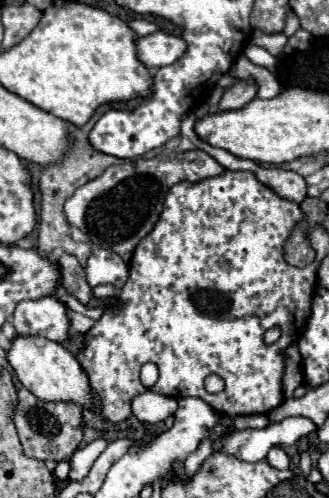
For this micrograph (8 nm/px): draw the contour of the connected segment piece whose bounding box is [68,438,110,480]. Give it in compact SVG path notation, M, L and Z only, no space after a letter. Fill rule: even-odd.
M98 438L98 440L92 440L90 444L86 444L84 448L78 448L74 452L74 456L70 458L70 474L68 474L68 478L70 480L82 480L90 472L90 466L94 464L94 460L102 454L102 450L108 444L110 444L108 440Z

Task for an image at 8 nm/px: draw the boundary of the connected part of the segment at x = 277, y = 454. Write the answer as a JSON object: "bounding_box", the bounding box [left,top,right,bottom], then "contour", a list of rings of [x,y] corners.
{"bounding_box":[266,446,290,470],"contour":[[[274,446],[274,448],[268,452],[268,458],[266,458],[266,460],[268,460],[268,464],[272,464],[272,468],[278,468],[278,470],[286,470],[288,464],[290,464],[286,452],[284,452],[282,448],[278,448],[278,446]]]}

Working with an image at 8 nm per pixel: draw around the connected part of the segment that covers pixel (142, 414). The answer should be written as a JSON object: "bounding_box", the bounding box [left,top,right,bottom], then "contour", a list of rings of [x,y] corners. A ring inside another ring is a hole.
{"bounding_box":[132,392,178,424],"contour":[[[154,392],[140,394],[132,400],[132,412],[136,414],[136,418],[150,424],[166,420],[170,414],[176,412],[176,408],[178,408],[176,398],[154,394]]]}

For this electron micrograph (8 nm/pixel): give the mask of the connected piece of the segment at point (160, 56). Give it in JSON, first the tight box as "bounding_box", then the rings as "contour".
{"bounding_box":[138,32,184,68],"contour":[[[154,32],[150,36],[138,38],[138,58],[148,66],[148,68],[162,68],[168,64],[174,64],[180,56],[184,56],[184,38],[168,34],[168,32]]]}

